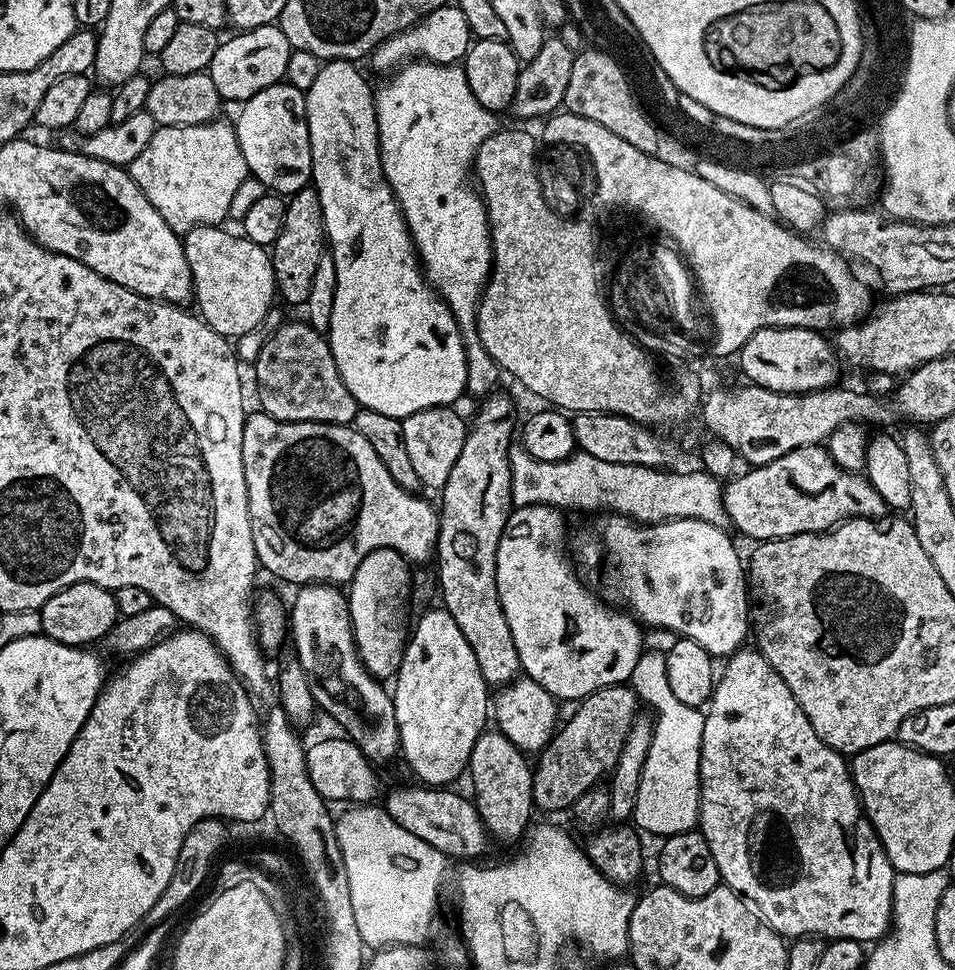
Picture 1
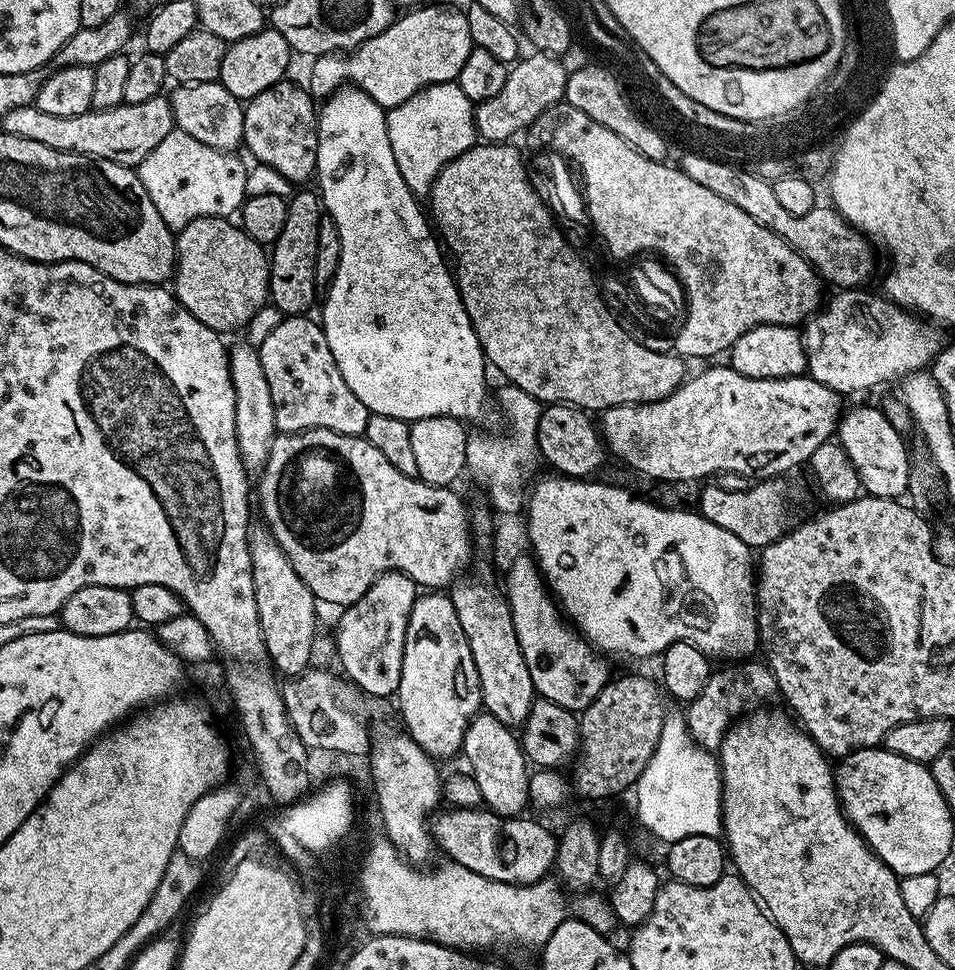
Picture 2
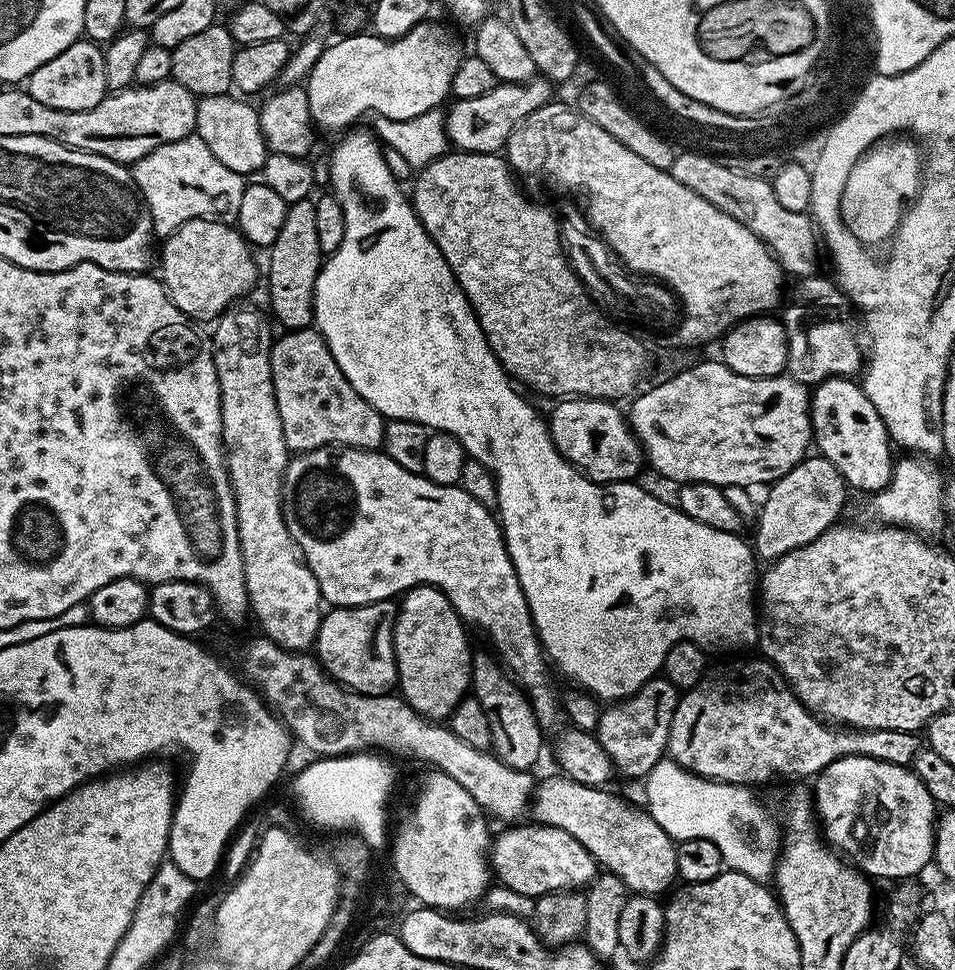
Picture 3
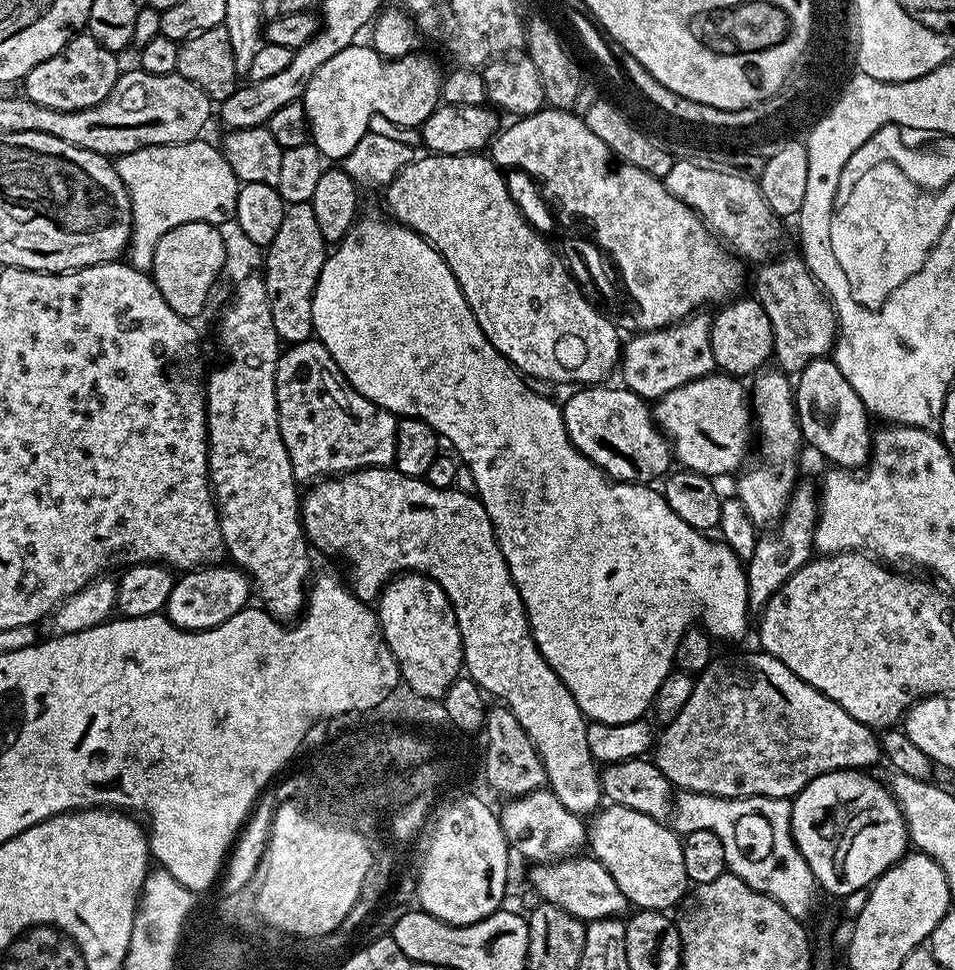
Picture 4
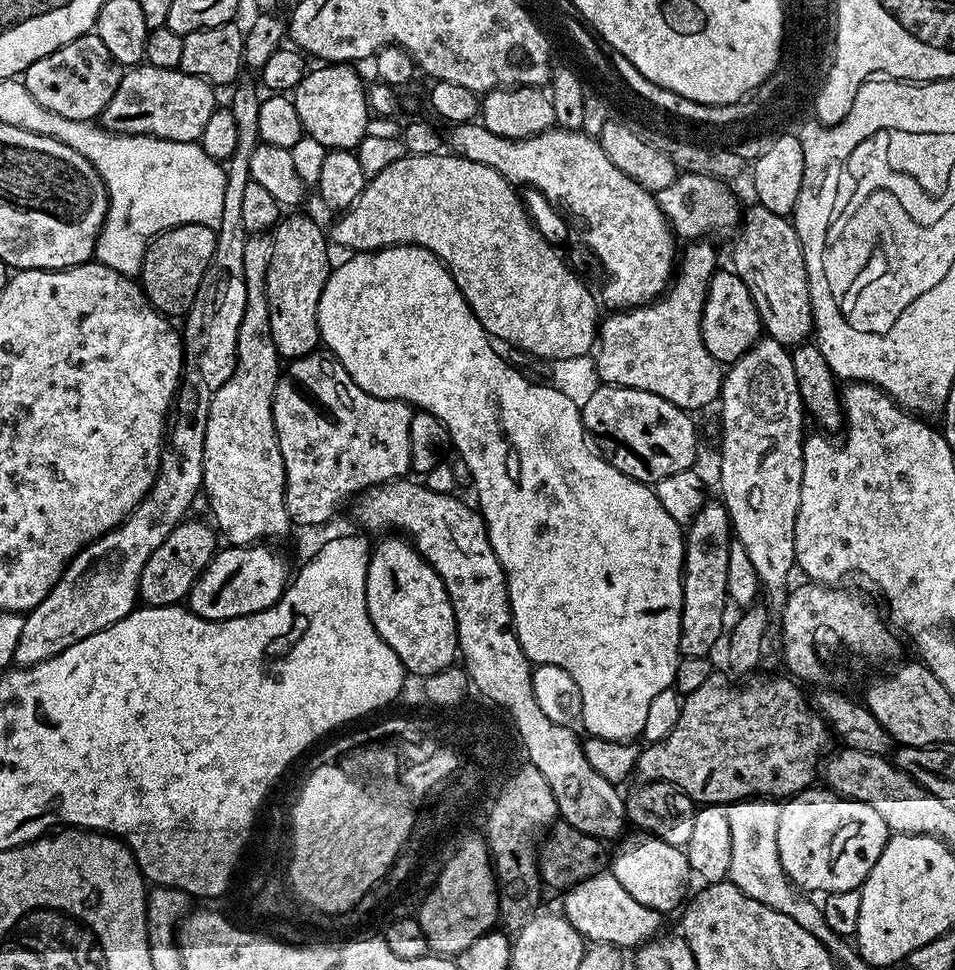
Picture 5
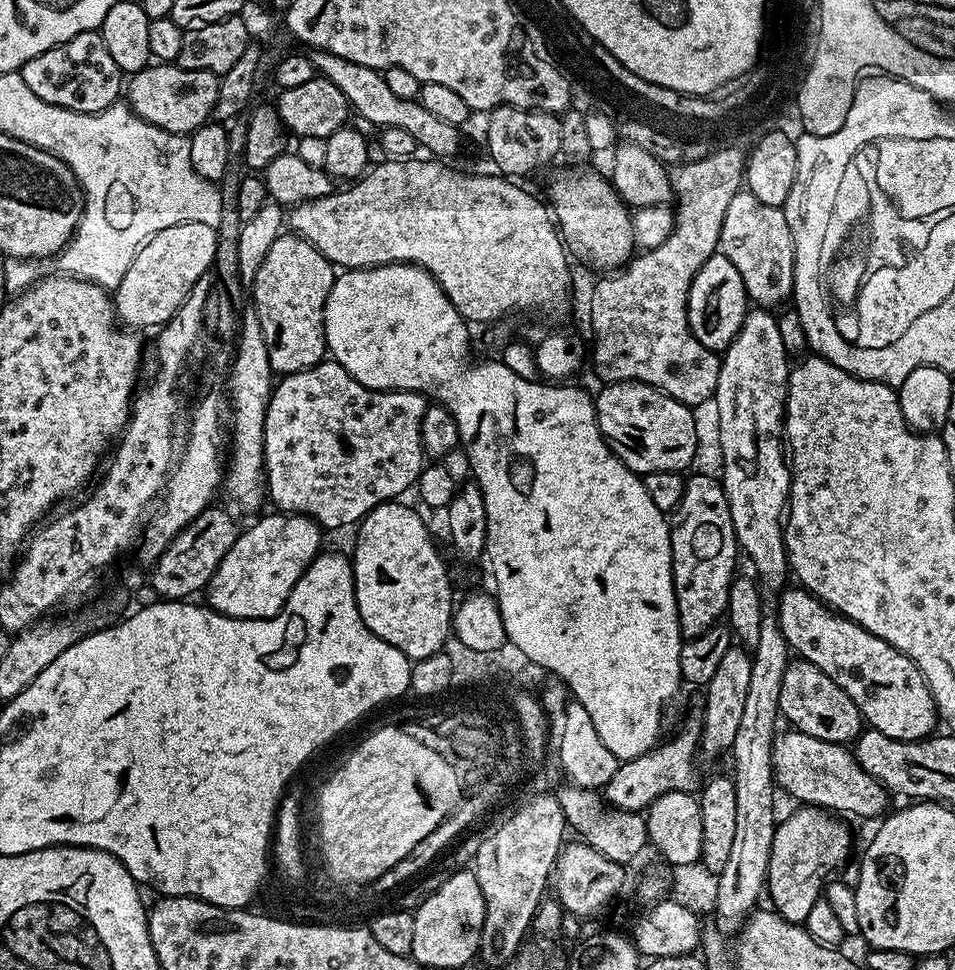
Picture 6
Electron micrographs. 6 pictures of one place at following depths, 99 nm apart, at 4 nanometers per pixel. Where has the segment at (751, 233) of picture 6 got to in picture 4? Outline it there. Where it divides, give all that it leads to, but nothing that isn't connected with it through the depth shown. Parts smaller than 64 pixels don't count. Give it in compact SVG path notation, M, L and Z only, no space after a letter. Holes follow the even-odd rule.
M781 255L779 258L761 263L757 267L760 269L756 272L756 292L754 292L754 299L762 306L762 310L766 310L766 318L770 318L770 326L774 330L774 360L779 370L785 374L799 374L808 363L827 357L835 349L838 331L836 311L827 292L820 287L803 255L795 255Z

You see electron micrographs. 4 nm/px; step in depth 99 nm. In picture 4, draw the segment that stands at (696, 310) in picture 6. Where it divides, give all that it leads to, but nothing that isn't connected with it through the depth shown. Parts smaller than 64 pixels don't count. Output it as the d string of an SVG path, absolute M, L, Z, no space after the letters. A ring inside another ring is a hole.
M737 298L725 303L712 319L712 346L714 362L721 373L732 377L751 377L761 371L774 356L774 330L766 310L754 298Z

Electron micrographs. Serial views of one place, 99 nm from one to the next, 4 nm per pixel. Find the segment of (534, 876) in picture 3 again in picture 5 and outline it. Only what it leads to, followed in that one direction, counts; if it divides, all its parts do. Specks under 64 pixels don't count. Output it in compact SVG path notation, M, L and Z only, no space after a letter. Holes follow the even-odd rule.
M599 870L568 888L563 896L562 914L585 941L594 944L612 944L621 950L635 950L661 931L661 913L642 906L641 902L632 898L618 879L612 876L611 871Z

